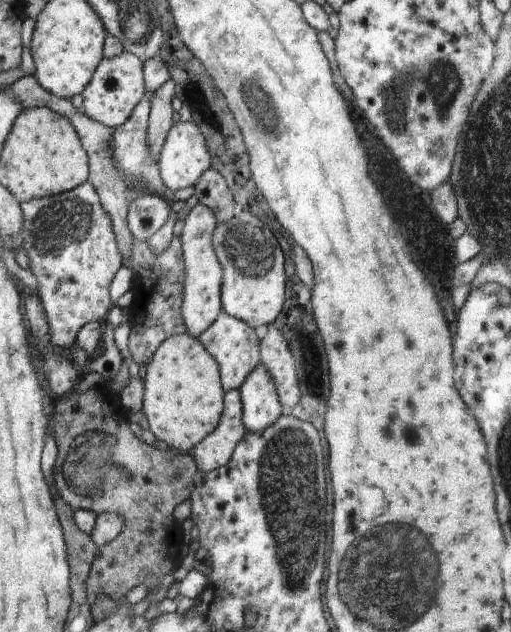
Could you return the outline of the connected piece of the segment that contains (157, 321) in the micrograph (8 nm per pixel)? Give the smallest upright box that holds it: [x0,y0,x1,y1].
[126,236,186,366]

